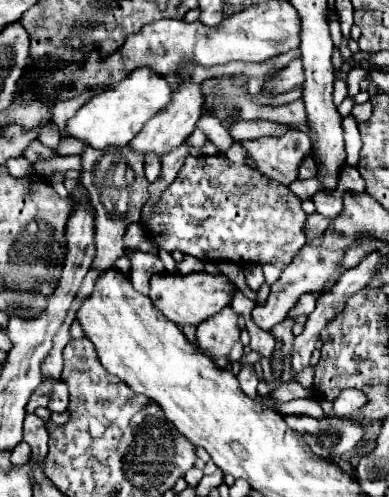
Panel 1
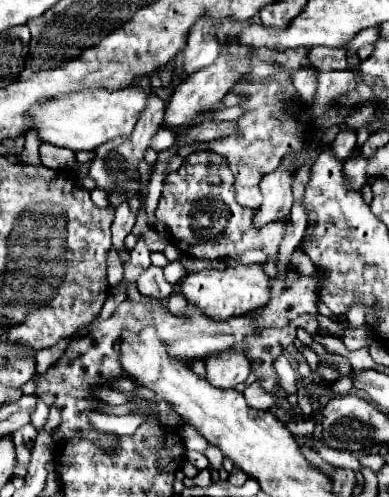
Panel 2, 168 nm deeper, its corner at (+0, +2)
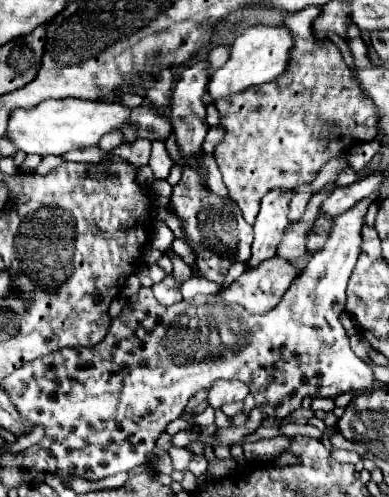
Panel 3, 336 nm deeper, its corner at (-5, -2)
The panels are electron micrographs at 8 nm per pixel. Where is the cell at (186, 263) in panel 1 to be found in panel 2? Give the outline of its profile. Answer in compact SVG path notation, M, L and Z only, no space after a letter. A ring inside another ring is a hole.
M168 262L162 270L164 270L164 278L166 278L166 282L170 282L170 284L176 284L182 276L186 276L186 270L182 268L180 262Z

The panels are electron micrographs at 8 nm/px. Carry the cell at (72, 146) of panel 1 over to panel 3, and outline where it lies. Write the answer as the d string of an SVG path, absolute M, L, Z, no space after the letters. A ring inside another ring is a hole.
M43 156L41 164L37 166L37 170L35 170L35 172L39 172L39 174L47 174L49 170L53 170L53 168L61 166L63 162L65 162L65 160L63 160L61 156Z

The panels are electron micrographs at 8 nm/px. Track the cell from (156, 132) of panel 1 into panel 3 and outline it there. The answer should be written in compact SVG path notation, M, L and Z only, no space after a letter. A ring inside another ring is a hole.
M253 26L247 28L231 46L231 56L227 60L225 66L221 66L219 70L213 72L207 92L213 100L221 100L221 98L229 98L237 92L247 90L249 86L257 86L269 80L275 80L281 72L285 72L285 60L289 54L289 48L293 46L291 42L291 34L281 28L269 28L269 26Z

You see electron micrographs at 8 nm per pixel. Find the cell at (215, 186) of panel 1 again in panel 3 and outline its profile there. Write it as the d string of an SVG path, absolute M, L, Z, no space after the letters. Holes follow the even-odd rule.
M191 166L183 168L183 176L179 184L173 186L171 206L173 206L173 214L183 222L187 242L197 256L195 264L207 280L213 280L221 286L225 282L227 270L235 262L249 260L251 244L253 244L253 228L243 220L243 214L237 208L235 200L217 196L215 192L205 188L199 182L199 174Z

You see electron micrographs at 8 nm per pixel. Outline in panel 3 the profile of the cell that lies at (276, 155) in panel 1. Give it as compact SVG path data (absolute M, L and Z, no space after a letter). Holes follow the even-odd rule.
M273 190L269 194L265 194L265 198L261 200L261 210L257 214L257 220L253 224L253 232L255 232L255 242L253 242L253 256L249 258L249 262L241 264L233 264L229 268L229 274L225 278L225 284L231 284L237 276L241 276L245 272L245 266L257 266L267 258L273 258L285 230L289 228L289 202L293 198L293 192L287 190L285 194L281 190Z

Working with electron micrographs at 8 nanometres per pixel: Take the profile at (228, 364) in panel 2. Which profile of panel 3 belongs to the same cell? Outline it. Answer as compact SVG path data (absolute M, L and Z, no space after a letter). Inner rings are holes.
M239 380L233 382L215 382L213 388L209 390L209 404L213 408L219 408L227 402L237 402L237 400L245 400L245 396L249 394L247 384L241 384Z

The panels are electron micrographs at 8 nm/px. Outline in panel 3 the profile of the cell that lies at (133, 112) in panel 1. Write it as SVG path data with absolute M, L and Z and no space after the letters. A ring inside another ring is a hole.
M57 98L45 100L33 108L17 108L9 118L7 138L27 154L67 154L71 150L85 150L97 146L99 138L111 132L121 132L131 124L131 108L123 102L101 102L101 100L77 100Z

